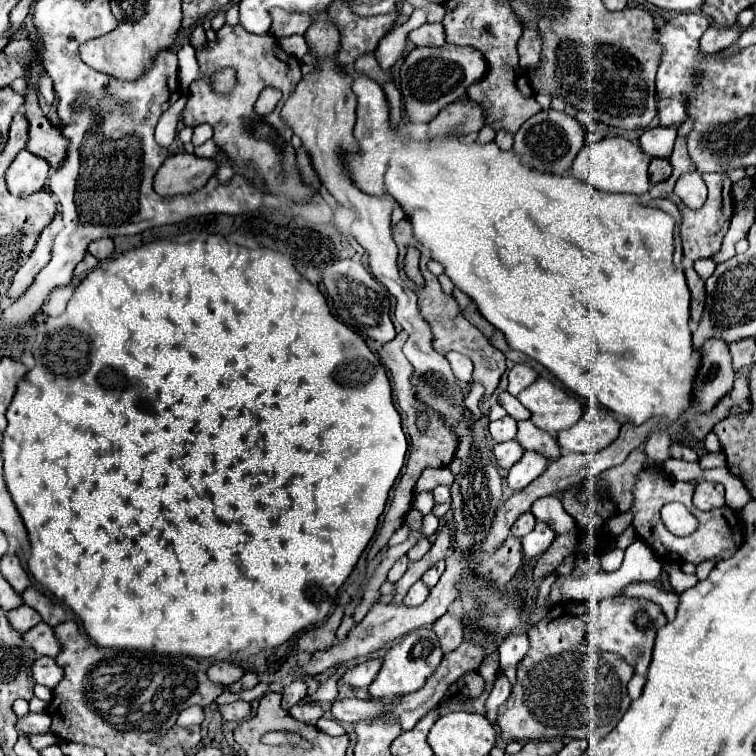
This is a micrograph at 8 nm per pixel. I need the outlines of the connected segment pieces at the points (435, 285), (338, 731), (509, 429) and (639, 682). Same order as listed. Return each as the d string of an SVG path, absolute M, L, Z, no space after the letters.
M402 219L400 223L392 225L392 235L394 235L394 241L396 241L398 247L400 247L400 257L402 257L402 259L404 259L404 255L406 255L406 249L408 249L408 247L416 247L418 251L422 251L420 271L422 271L422 275L424 275L424 287L416 285L416 283L410 283L410 289L418 295L418 309L420 309L420 313L422 313L424 319L432 325L432 333L434 333L432 345L434 345L434 349L436 349L438 353L460 351L460 353L468 355L468 357L472 359L472 363L474 363L474 379L472 379L472 383L476 383L476 381L484 383L484 387L486 387L486 393L484 393L484 395L486 395L486 397L492 395L494 389L498 387L498 381L500 381L502 373L506 371L506 357L504 357L504 353L498 351L498 349L494 349L494 347L488 343L488 339L480 333L480 329L476 329L476 327L462 315L462 311L458 309L454 297L452 297L452 295L446 295L446 293L440 289L440 283L438 283L436 275L432 275L432 273L426 269L426 263L432 259L432 255L430 255L430 251L428 251L424 245L420 245L420 243L412 237L410 221L408 221L408 219Z
M322 717L322 719L316 723L316 727L318 727L320 731L328 733L328 735L344 735L342 725L340 725L338 721L334 721L334 719L324 719L324 717Z
M506 415L506 417L498 419L498 421L490 421L488 431L490 431L490 435L492 435L492 439L496 443L510 441L510 439L516 437L516 421L510 415Z
M634 675L634 677L630 679L630 683L628 683L628 695L630 695L632 699L638 699L638 697L642 695L644 683L646 683L646 677L642 677L642 675Z

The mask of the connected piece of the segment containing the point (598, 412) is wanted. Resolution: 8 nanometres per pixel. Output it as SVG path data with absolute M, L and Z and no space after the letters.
M600 405L584 407L580 421L564 431L558 431L556 439L562 449L572 453L596 453L608 447L620 431L616 417Z

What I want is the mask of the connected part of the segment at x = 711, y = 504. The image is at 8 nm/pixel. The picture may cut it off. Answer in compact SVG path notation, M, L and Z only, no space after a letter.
M700 481L694 491L694 505L700 511L710 511L724 507L724 487L720 483L708 483Z

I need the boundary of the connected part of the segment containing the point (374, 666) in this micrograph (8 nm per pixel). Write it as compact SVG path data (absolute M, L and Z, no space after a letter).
M370 657L370 659L346 669L342 675L342 681L348 687L368 687L374 681L376 673L380 671L380 663L382 663L380 657Z

